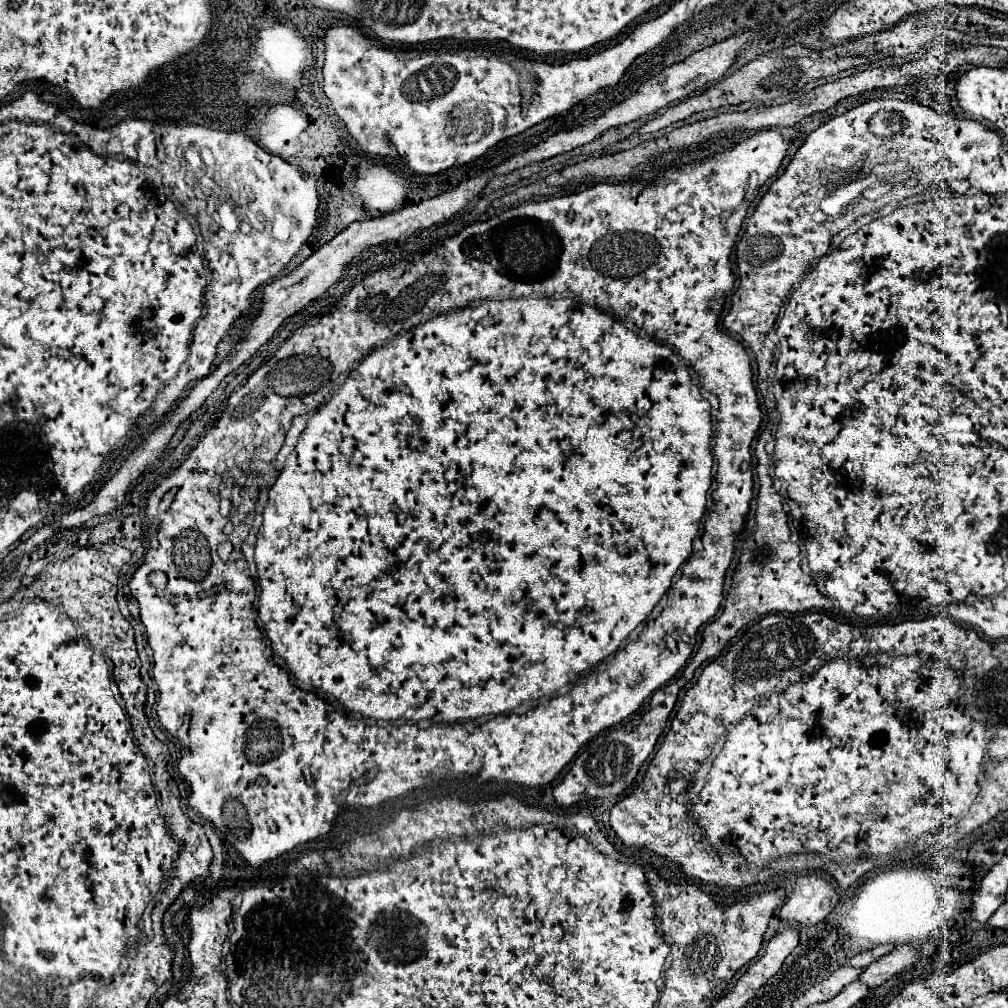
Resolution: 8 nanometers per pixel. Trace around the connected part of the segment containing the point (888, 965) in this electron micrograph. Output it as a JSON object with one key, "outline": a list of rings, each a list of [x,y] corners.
{"outline":[[[897,945],[891,953],[887,953],[885,957],[881,957],[879,961],[871,963],[863,973],[861,973],[861,981],[869,987],[879,987],[885,981],[889,981],[891,977],[895,977],[897,973],[901,973],[903,969],[915,965],[919,961],[919,951],[915,947],[909,945]]]}

